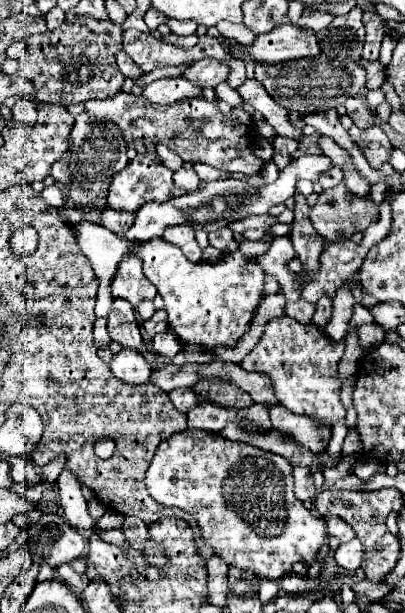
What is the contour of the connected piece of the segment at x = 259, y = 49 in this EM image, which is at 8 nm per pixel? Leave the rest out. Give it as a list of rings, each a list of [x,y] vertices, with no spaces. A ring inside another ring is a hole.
[[[291,22],[273,28],[273,32],[259,34],[253,46],[241,46],[229,40],[229,48],[241,48],[253,56],[255,62],[263,64],[281,64],[295,58],[317,56],[321,52],[315,32],[309,28],[297,28]]]

